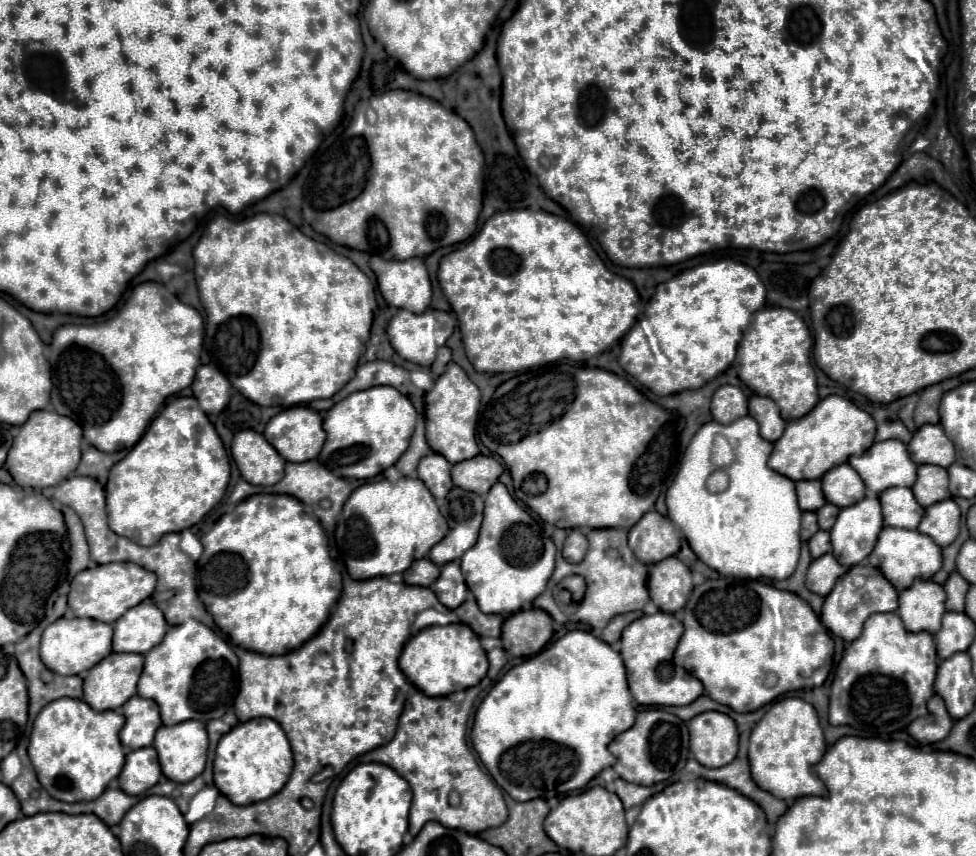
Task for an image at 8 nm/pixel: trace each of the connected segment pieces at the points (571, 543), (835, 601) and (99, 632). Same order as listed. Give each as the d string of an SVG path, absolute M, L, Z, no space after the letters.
M578 529L568 531L568 537L566 537L566 543L564 543L564 549L562 549L564 559L568 563L580 563L586 555L586 549L588 549L588 541L586 541L584 533L580 533Z
M866 563L854 565L848 573L838 579L834 585L834 591L824 599L824 607L820 613L822 623L838 637L844 641L854 641L858 639L864 621L872 613L888 613L898 609L898 591L884 579L884 575L878 569L872 569Z
M66 619L50 623L42 633L40 659L58 675L80 675L112 653L112 625L96 619Z

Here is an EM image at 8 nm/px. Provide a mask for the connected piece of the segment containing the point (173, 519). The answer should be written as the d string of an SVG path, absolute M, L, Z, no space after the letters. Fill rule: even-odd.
M194 397L172 399L134 449L110 469L106 483L110 529L138 545L154 545L166 533L196 525L224 497L228 479L228 455L198 401Z

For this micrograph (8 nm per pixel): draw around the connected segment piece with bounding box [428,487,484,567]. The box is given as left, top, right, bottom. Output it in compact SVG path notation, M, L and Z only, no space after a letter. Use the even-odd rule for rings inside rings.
M454 487L440 503L440 511L446 517L450 531L430 549L428 559L440 567L450 561L458 561L478 539L482 509L484 501L480 495Z

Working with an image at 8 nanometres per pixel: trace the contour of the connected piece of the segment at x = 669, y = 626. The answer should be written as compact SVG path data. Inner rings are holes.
M658 611L654 615L644 615L640 619L636 619L634 623L630 623L624 631L620 641L610 645L616 653L622 655L624 659L624 665L626 665L626 673L628 673L628 682L626 676L626 683L630 687L630 693L634 697L634 701L638 705L666 705L666 707L682 707L682 705L690 705L692 701L696 701L702 693L704 693L704 687L698 679L694 679L694 675L686 673L684 669L678 669L672 661L672 655L674 655L674 649L678 645L678 639L682 637L682 623L670 615L670 613L664 613L664 611Z

